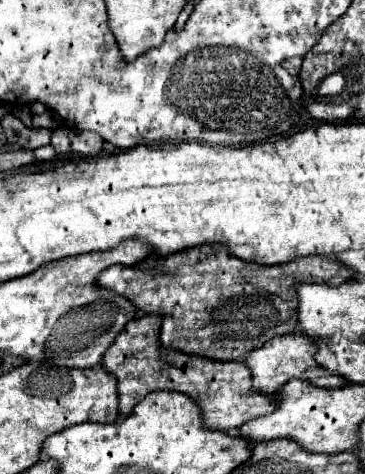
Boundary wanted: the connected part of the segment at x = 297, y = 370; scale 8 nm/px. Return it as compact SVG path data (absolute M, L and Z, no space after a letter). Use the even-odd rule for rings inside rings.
M300 332L272 338L270 342L266 342L266 346L254 350L246 358L246 364L252 370L254 390L274 394L274 392L280 392L282 386L288 380L292 380L292 378L312 380L316 386L322 386L322 388L324 386L328 386L328 388L342 388L342 386L346 386L346 380L340 374L330 374L328 370L318 366L318 362L314 360L316 352L318 352L318 346L314 346L314 342L310 338L306 338L306 334L300 334ZM318 382L322 382L322 384L318 384Z

